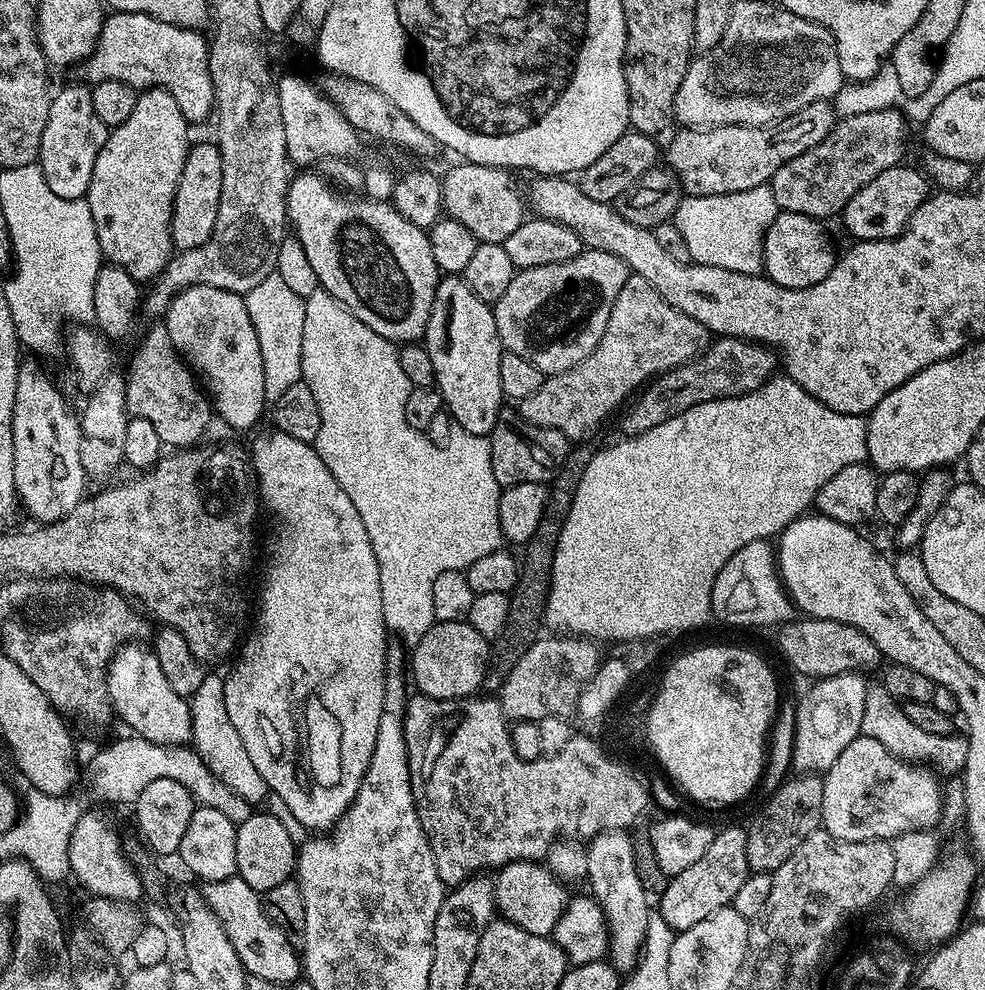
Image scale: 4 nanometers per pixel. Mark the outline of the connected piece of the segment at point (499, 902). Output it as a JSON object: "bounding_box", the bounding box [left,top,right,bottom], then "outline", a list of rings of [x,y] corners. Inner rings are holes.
{"bounding_box":[495,860,570,937],"outline":[[[519,860],[495,873],[496,911],[514,926],[522,926],[526,934],[551,937],[558,918],[566,910],[570,899],[569,889],[543,863]]]}

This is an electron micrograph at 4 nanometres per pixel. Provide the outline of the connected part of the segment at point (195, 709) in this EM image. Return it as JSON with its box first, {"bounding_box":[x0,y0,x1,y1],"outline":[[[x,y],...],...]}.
{"bounding_box":[190,675,269,806],"outline":[[[204,675],[201,686],[190,697],[190,707],[192,710],[190,744],[196,749],[202,762],[206,762],[210,774],[214,774],[214,778],[222,781],[234,794],[238,794],[238,798],[246,798],[246,802],[253,806],[259,805],[259,800],[269,795],[268,787],[262,774],[258,774],[254,762],[250,762],[250,754],[246,754],[246,746],[242,746],[238,730],[234,730],[234,726],[230,723],[230,714],[226,710],[224,676]]]}

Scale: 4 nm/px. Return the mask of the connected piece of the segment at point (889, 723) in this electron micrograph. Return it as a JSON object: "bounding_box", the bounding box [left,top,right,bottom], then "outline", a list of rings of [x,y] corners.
{"bounding_box":[860,686,968,774],"outline":[[[883,686],[869,687],[860,731],[863,735],[882,742],[882,746],[886,746],[886,750],[890,750],[890,754],[894,754],[899,760],[921,766],[931,766],[940,774],[943,772],[948,772],[944,774],[960,774],[963,773],[966,766],[968,741],[963,735],[926,734],[926,730],[921,730],[919,726],[914,726],[914,722],[910,722],[903,707]]]}

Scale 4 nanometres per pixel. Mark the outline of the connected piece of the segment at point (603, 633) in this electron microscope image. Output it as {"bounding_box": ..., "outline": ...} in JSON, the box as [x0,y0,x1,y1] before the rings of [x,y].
{"bounding_box":[544,374,868,642],"outline":[[[776,374],[758,390],[734,398],[722,398],[690,406],[690,410],[682,410],[678,418],[670,418],[670,422],[654,426],[654,430],[620,438],[617,444],[612,444],[601,452],[597,451],[578,482],[570,514],[556,543],[552,563],[552,585],[548,605],[544,611],[545,625],[560,634],[571,634],[576,638],[595,638],[600,642],[642,640],[675,634],[674,632],[692,632],[695,628],[702,627],[707,620],[713,619],[712,591],[722,566],[726,566],[726,562],[730,562],[730,558],[734,558],[734,554],[738,554],[742,546],[755,540],[775,537],[784,531],[787,524],[805,515],[815,505],[816,496],[822,490],[822,486],[826,486],[826,482],[830,482],[830,478],[834,478],[838,470],[865,463],[868,460],[867,433],[868,426],[864,416],[838,414],[830,410],[830,406],[806,394],[806,390],[802,390],[802,386],[798,386],[798,382],[791,380],[788,375]]]}

